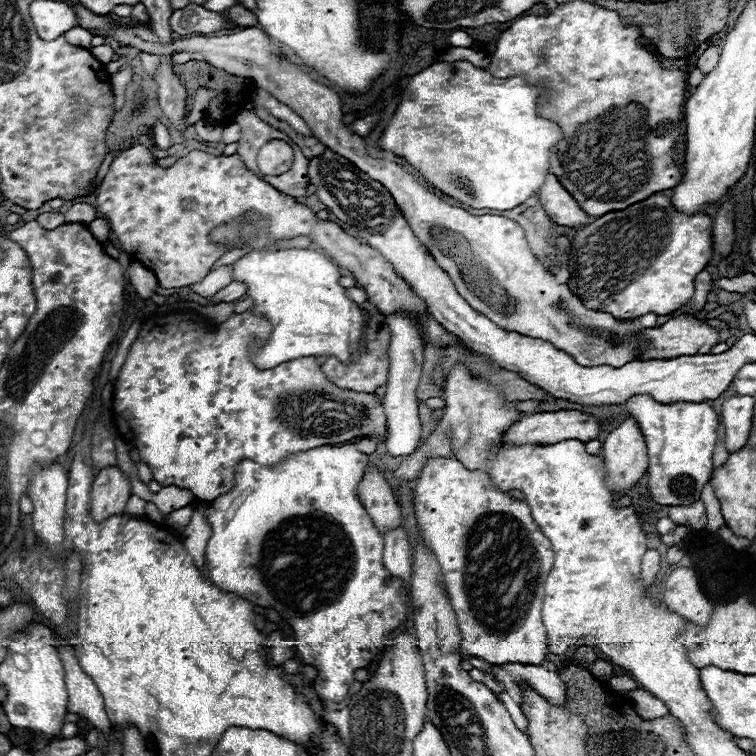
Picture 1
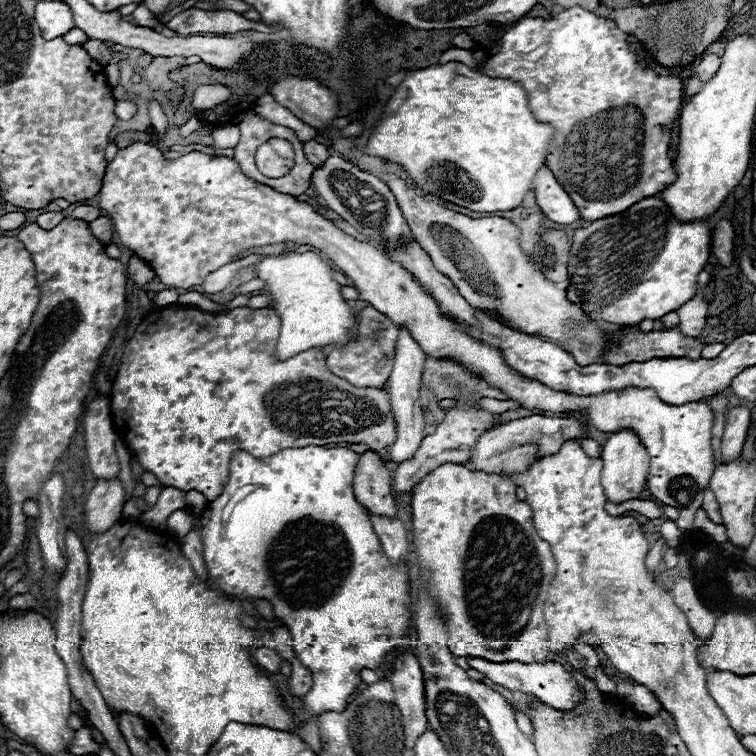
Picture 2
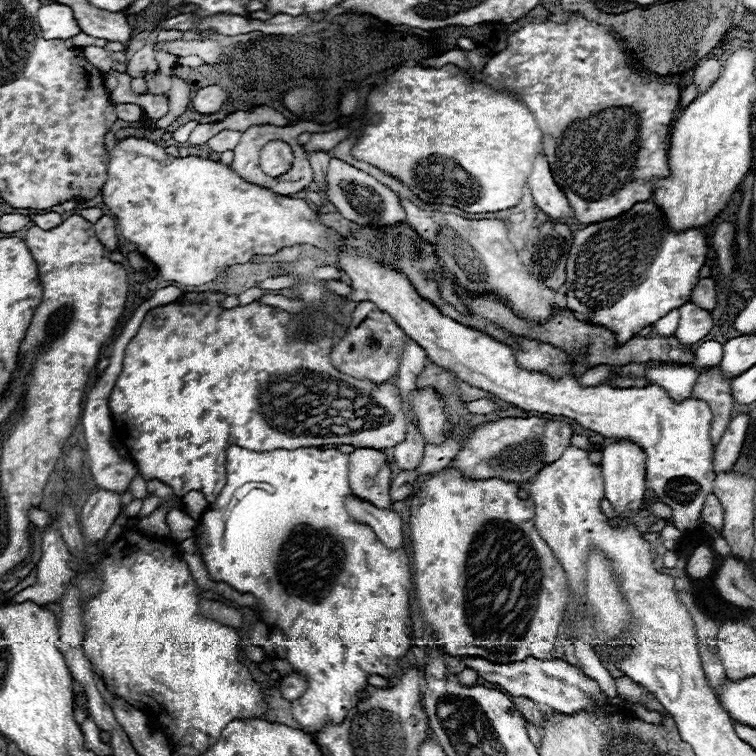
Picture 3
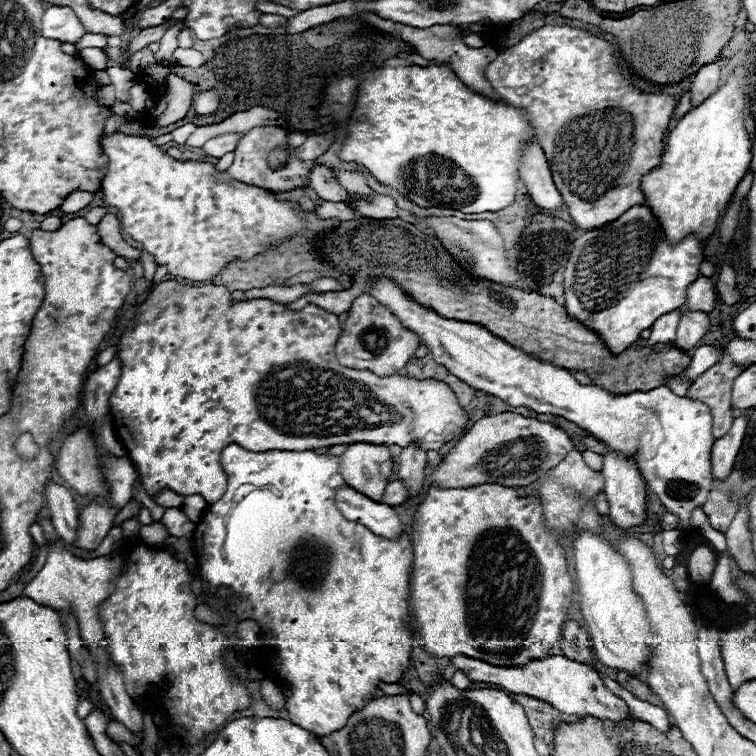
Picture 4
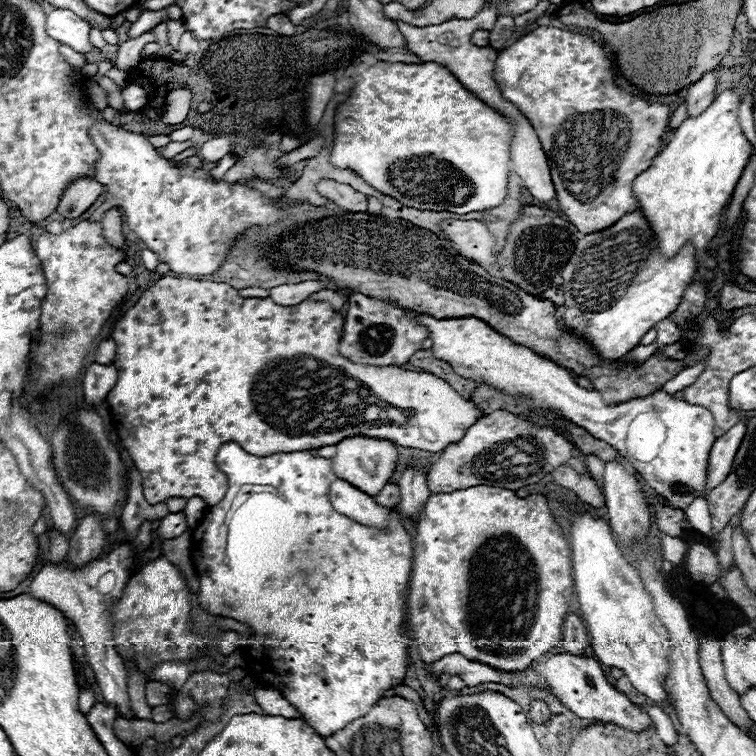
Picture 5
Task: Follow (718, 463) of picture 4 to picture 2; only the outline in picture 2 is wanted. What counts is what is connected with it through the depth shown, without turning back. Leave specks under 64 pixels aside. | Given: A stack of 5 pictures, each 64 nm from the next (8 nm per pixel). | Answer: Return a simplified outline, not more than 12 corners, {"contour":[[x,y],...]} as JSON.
{"contour":[[748,402],[726,410],[722,464],[740,456],[750,428]]}

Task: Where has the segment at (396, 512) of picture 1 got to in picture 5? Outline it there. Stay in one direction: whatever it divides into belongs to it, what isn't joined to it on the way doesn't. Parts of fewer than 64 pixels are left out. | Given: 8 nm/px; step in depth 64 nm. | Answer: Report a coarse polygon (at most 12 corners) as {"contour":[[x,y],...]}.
{"contour":[[354,436],[336,446],[336,476],[368,496],[396,468],[396,444]]}

